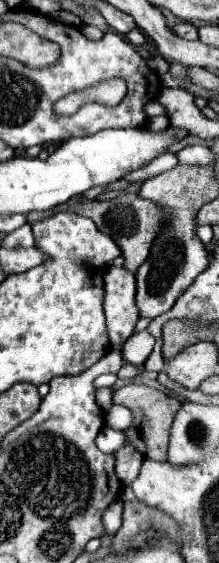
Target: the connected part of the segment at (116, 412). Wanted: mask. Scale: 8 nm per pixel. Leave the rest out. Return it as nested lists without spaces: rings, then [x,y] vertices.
[[[112,405],[106,409],[106,425],[112,429],[128,429],[132,425],[132,413],[126,407]]]

